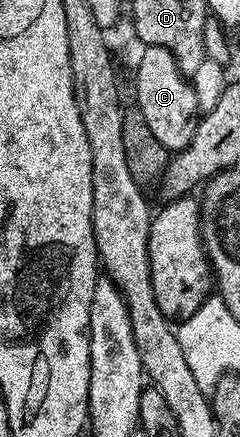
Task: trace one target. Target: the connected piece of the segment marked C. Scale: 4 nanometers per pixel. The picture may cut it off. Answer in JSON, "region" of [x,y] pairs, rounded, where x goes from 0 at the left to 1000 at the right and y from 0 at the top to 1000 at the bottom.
{"region":[[[625,101],[583,112],[588,130],[571,137],[571,224],[563,240],[596,256],[629,300],[658,316],[708,350],[733,352],[758,348],[796,325],[796,316],[821,295],[821,277],[829,272],[829,254],[821,256],[821,211],[800,201],[792,176],[767,174],[746,160],[746,151],[729,142],[729,133],[713,124],[713,114],[696,114],[658,101]]]}

